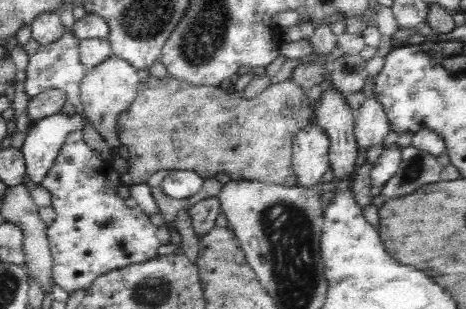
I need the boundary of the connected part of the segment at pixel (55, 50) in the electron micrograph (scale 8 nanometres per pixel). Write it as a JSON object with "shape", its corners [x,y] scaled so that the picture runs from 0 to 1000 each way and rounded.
{"shape":[[[135,100],[135,113],[114,139],[88,146],[75,178],[67,178],[56,217],[56,256],[52,265],[54,301],[62,324],[103,288],[133,288],[148,333],[161,346],[161,359],[180,372],[178,340],[172,320],[172,269],[185,239],[187,220],[174,204],[167,168],[172,126],[148,100]]]}

